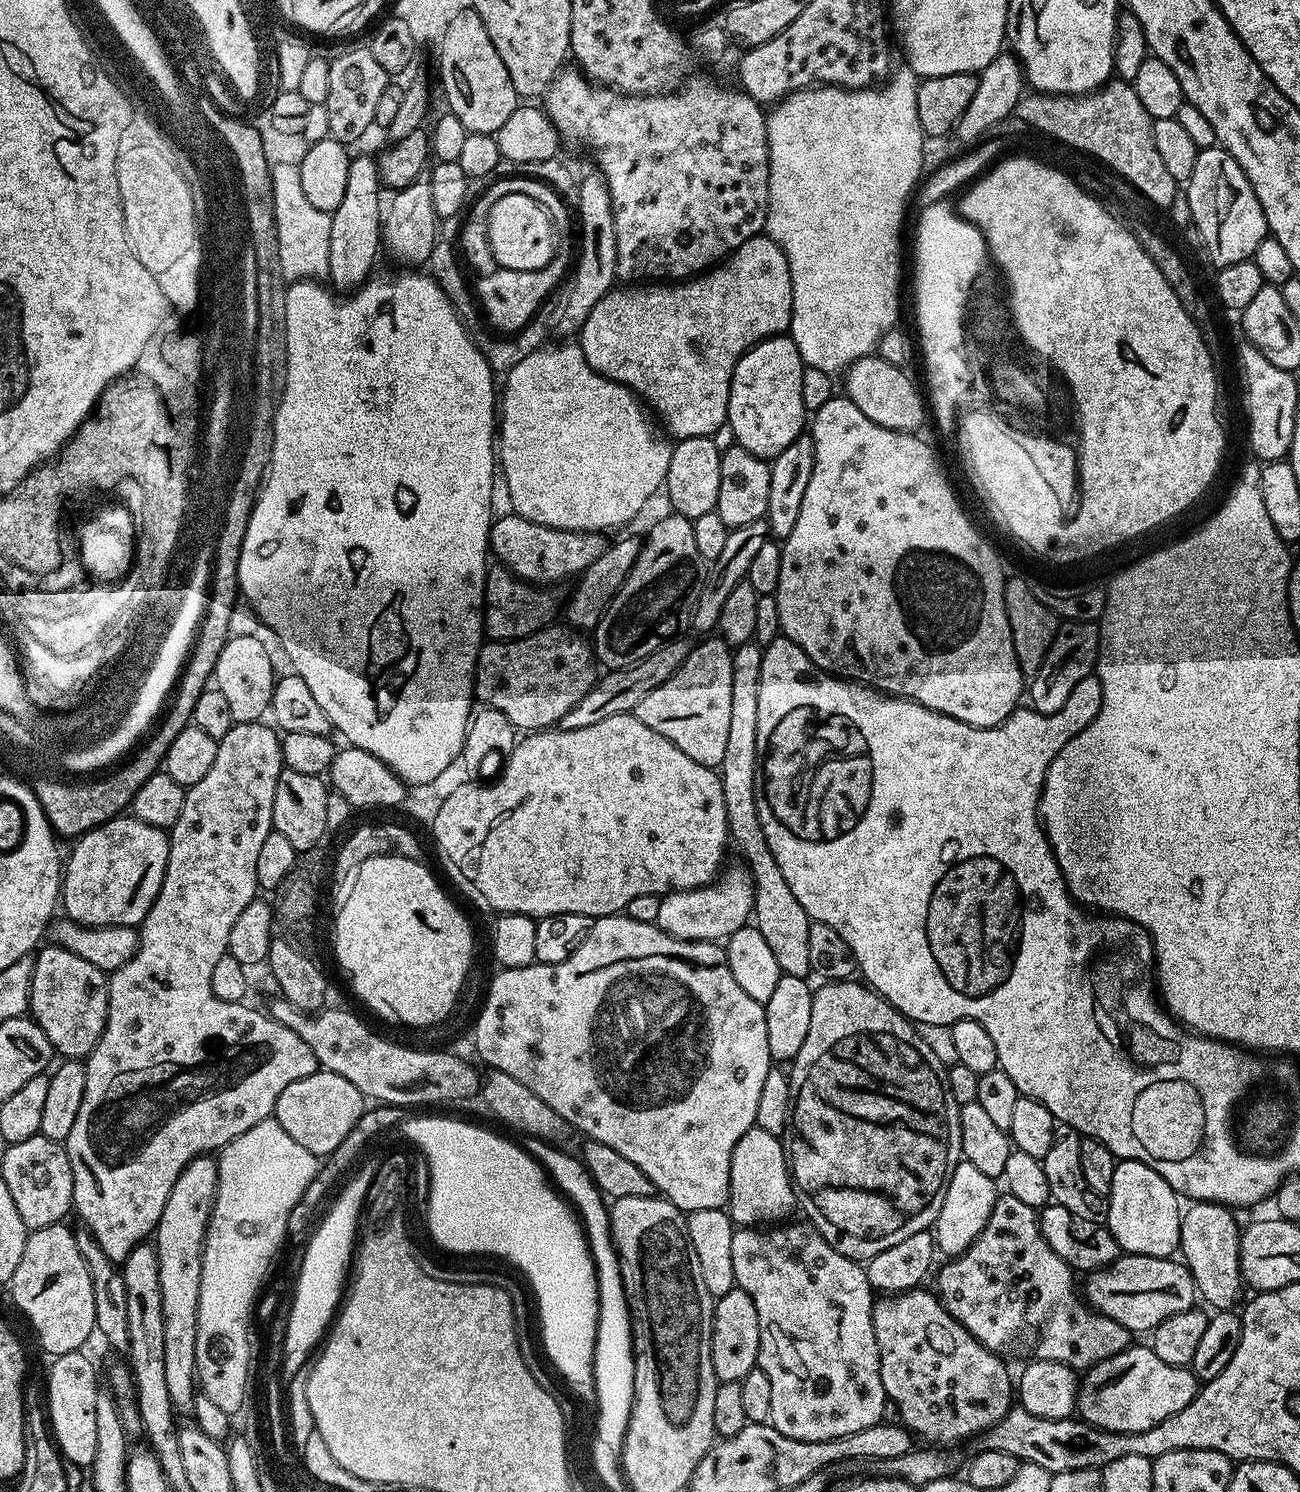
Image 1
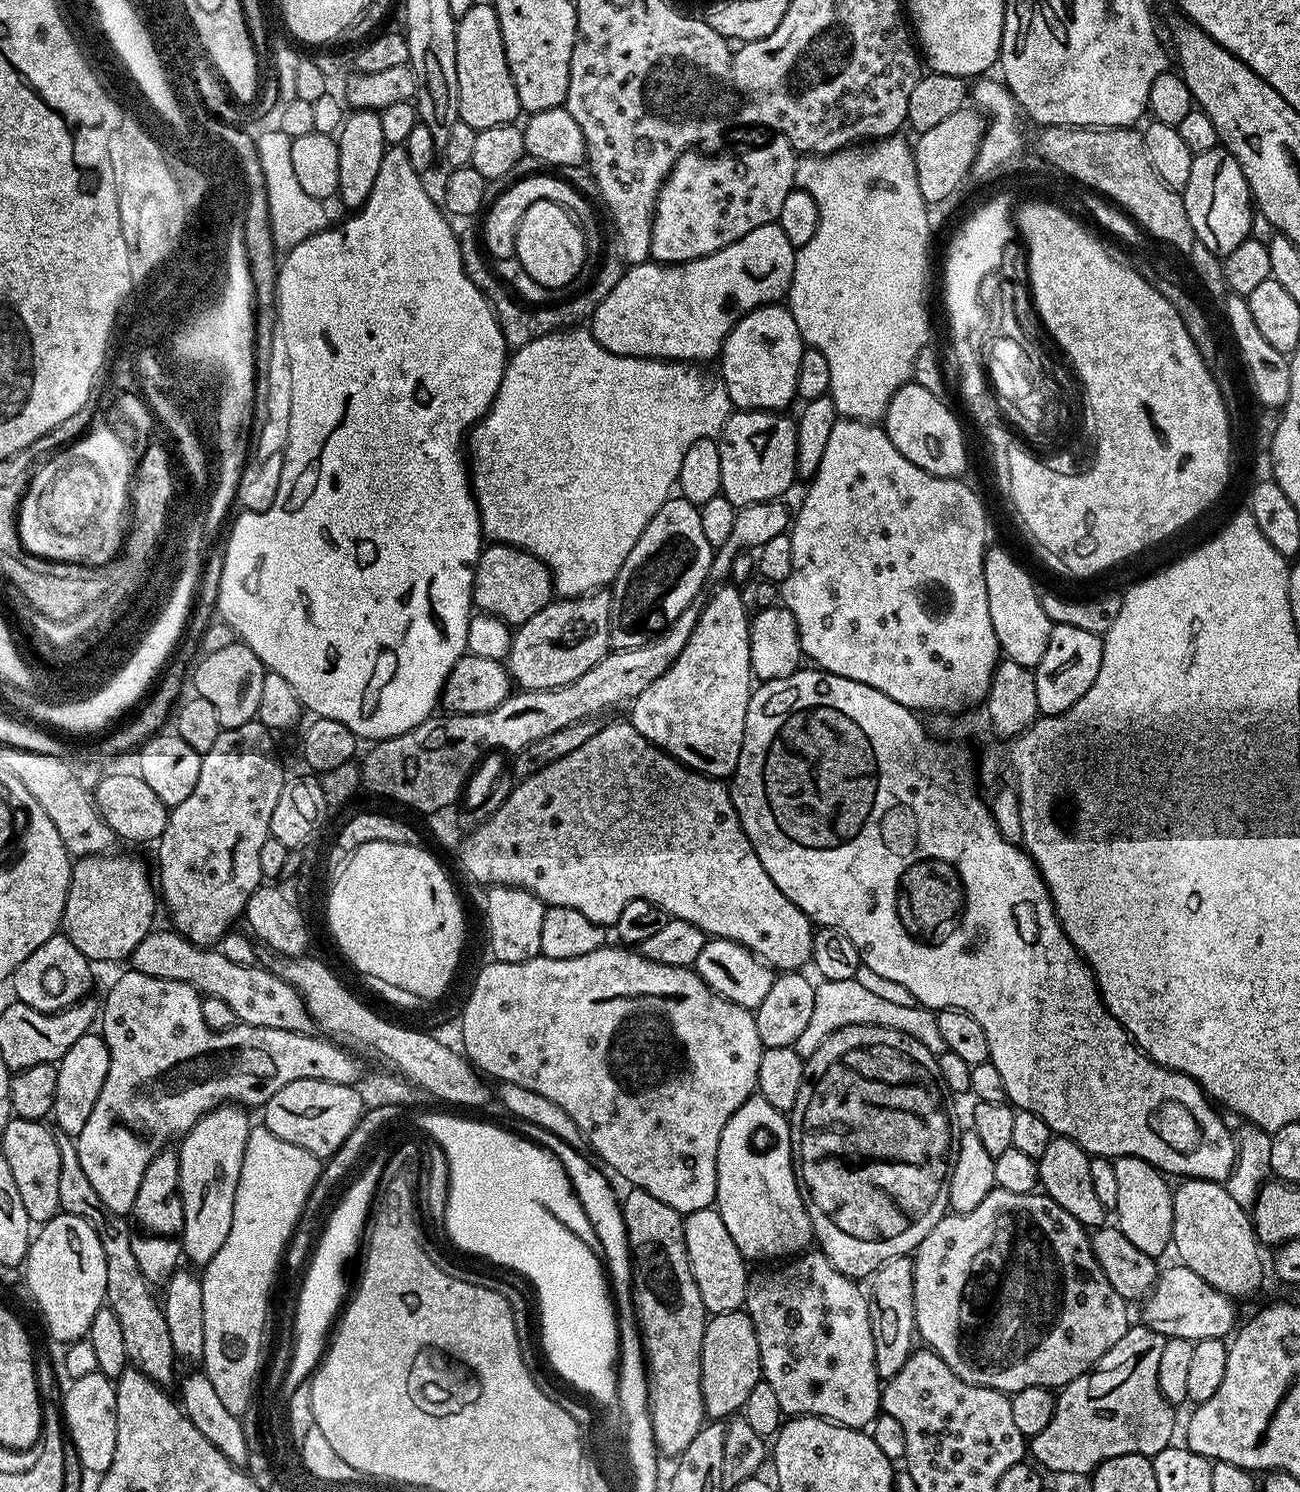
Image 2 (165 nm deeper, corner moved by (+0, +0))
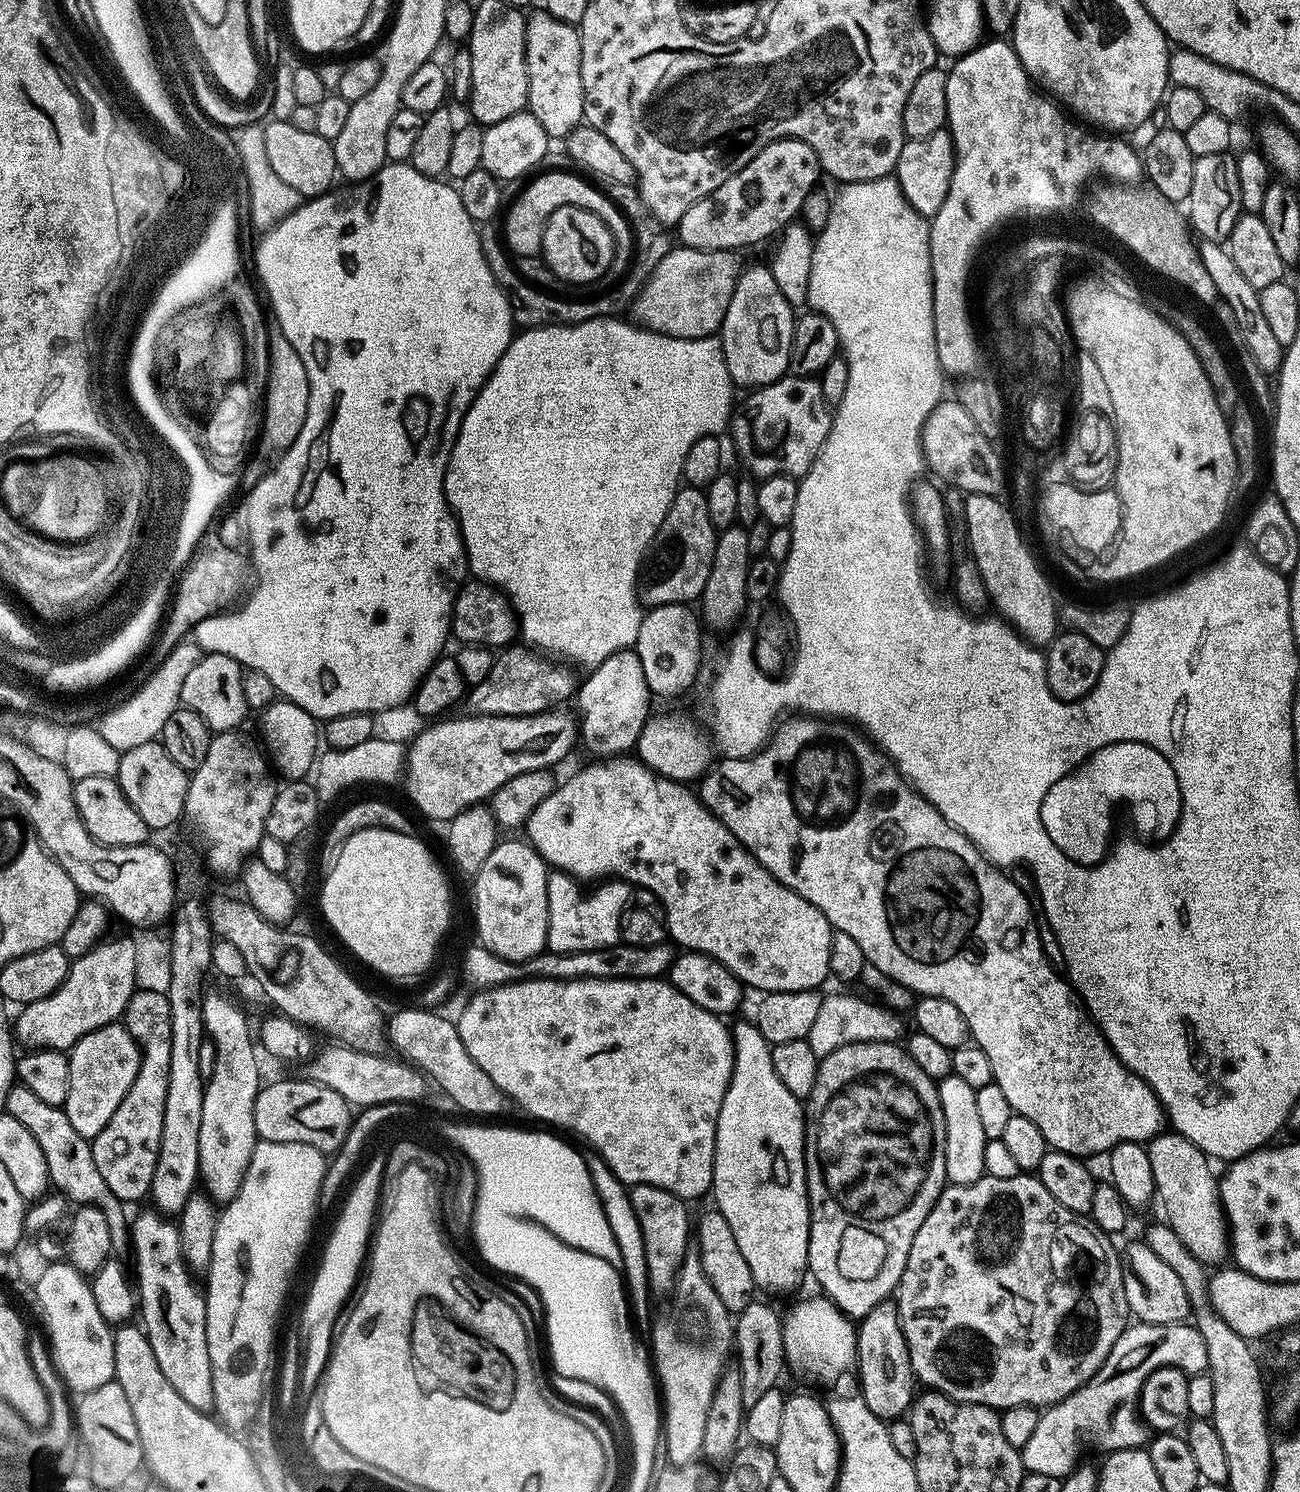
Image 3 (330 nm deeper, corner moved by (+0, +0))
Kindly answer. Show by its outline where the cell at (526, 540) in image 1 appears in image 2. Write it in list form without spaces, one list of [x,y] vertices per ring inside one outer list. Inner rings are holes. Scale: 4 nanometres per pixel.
[[[489,543],[476,559],[476,573],[472,579],[472,603],[481,613],[493,616],[509,626],[526,623],[538,610],[542,610],[554,599],[552,571],[534,554],[516,548],[513,544]]]

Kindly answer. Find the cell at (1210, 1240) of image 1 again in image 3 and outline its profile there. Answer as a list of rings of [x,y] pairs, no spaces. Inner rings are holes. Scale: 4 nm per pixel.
[[[1172,1130],[1167,1132],[1153,1136],[1146,1144],[1155,1195],[1164,1202],[1165,1223],[1171,1226],[1178,1238],[1182,1239],[1183,1245],[1205,1266],[1221,1265],[1230,1252],[1230,1237],[1224,1209],[1220,1204],[1217,1175],[1213,1174],[1209,1157],[1200,1148],[1180,1133]]]

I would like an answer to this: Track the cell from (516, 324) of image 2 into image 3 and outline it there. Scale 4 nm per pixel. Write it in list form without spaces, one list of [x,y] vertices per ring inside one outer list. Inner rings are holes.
[[[591,174],[590,180],[591,183],[603,191],[609,200],[616,203],[617,208],[627,216],[629,224],[632,225],[632,238],[634,241],[632,263],[625,271],[622,279],[617,283],[621,284],[613,292],[604,292],[601,296],[594,297],[593,300],[563,300],[562,297],[555,296],[557,294],[555,291],[537,288],[531,280],[526,280],[520,275],[517,265],[514,263],[513,257],[510,255],[501,233],[498,231],[497,225],[488,222],[479,229],[482,254],[486,254],[486,262],[494,274],[494,278],[499,282],[505,294],[508,295],[508,300],[512,304],[513,321],[521,329],[541,328],[551,324],[577,324],[578,322],[586,322],[603,316],[616,318],[624,314],[624,312],[627,313],[642,294],[642,290],[648,285],[648,279],[654,274],[654,270],[658,270],[658,262],[662,262],[662,258],[666,258],[666,254],[670,254],[673,250],[673,233],[671,236],[668,233],[671,231],[652,217],[650,210],[642,202],[640,190],[635,184],[613,182],[612,179],[605,178],[602,174]]]

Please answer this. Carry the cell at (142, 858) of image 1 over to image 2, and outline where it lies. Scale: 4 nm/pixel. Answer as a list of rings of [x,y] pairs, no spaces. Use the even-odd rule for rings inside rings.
[[[116,854],[79,857],[73,863],[70,886],[66,894],[62,932],[91,962],[97,962],[97,960],[127,961],[132,951],[138,946],[138,942],[142,942],[146,934],[153,931],[152,919],[156,916],[156,904],[158,908],[154,880],[153,877],[152,880],[148,877],[147,866],[132,856],[112,855]]]

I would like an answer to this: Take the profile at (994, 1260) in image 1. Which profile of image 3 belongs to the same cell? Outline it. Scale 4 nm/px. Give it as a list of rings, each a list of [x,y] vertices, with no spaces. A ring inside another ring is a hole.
[[[985,1174],[973,1184],[948,1184],[934,1202],[930,1214],[926,1214],[926,1222],[918,1226],[914,1242],[910,1242],[906,1270],[902,1270],[898,1289],[900,1325],[906,1346],[910,1350],[913,1376],[925,1389],[941,1392],[951,1400],[963,1404],[981,1404],[997,1410],[1014,1406],[1043,1410],[1074,1394],[1074,1390],[1082,1387],[1099,1370],[1114,1342],[1118,1342],[1118,1338],[1130,1324],[1121,1257],[1103,1239],[1107,1240],[1099,1231],[1094,1230],[1087,1219],[1066,1210],[1066,1206],[1062,1206],[1062,1202],[1058,1202],[1054,1194],[1046,1190],[1039,1175],[1018,1174],[1014,1178],[994,1178]]]

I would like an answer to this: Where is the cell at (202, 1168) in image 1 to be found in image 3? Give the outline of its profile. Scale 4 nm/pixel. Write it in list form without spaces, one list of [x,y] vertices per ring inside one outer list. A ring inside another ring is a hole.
[[[209,991],[204,997],[202,1018],[207,1039],[214,1042],[214,1070],[206,1078],[202,1098],[202,1127],[198,1130],[200,1177],[203,1181],[208,1180],[207,1187],[212,1199],[217,1205],[223,1206],[230,1203],[238,1194],[258,1143],[254,1126],[254,1102],[262,1087],[260,1060],[256,1057],[254,1028],[248,1025],[247,1014],[230,997],[223,996],[220,992]]]

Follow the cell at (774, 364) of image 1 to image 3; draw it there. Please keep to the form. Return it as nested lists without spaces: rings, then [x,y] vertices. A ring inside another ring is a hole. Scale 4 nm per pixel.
[[[767,263],[752,264],[749,268],[747,265],[741,271],[718,333],[733,385],[745,384],[745,389],[755,390],[785,376],[790,368],[796,318],[794,305],[782,298],[782,290],[778,290]]]

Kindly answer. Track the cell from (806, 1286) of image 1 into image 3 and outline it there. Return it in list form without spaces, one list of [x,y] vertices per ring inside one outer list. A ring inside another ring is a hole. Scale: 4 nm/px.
[[[815,1294],[809,1300],[800,1300],[782,1316],[782,1342],[787,1367],[801,1372],[810,1380],[832,1384],[840,1380],[856,1363],[857,1325],[823,1294]]]

